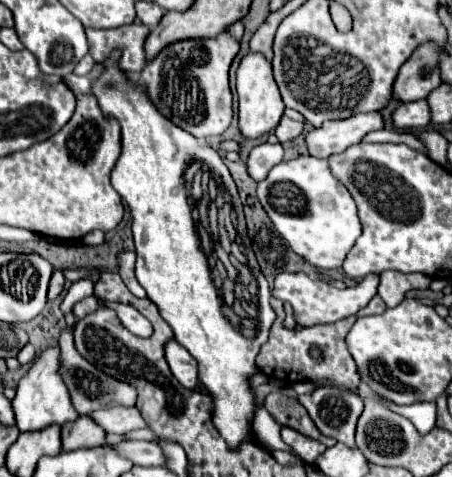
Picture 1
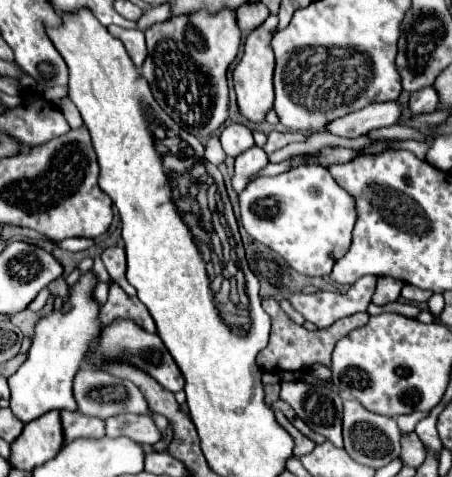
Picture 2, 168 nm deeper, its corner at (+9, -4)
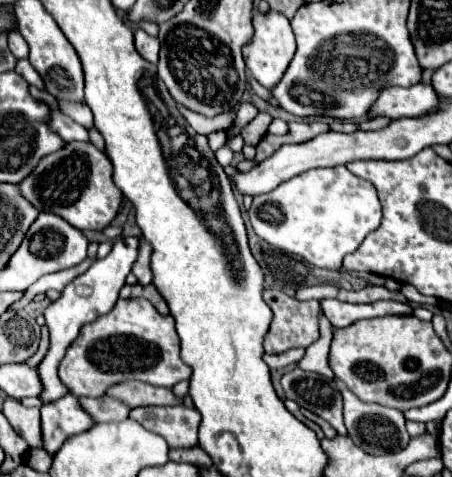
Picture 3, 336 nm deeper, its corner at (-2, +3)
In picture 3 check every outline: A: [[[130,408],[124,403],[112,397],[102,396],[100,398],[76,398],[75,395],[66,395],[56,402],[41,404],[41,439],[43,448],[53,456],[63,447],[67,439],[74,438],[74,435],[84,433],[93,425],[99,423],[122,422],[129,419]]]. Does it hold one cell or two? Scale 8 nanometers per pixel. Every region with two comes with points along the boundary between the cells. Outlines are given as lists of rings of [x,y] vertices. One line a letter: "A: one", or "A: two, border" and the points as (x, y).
A: two, border (78, 398), (77, 401), (83, 410), (95, 423)

